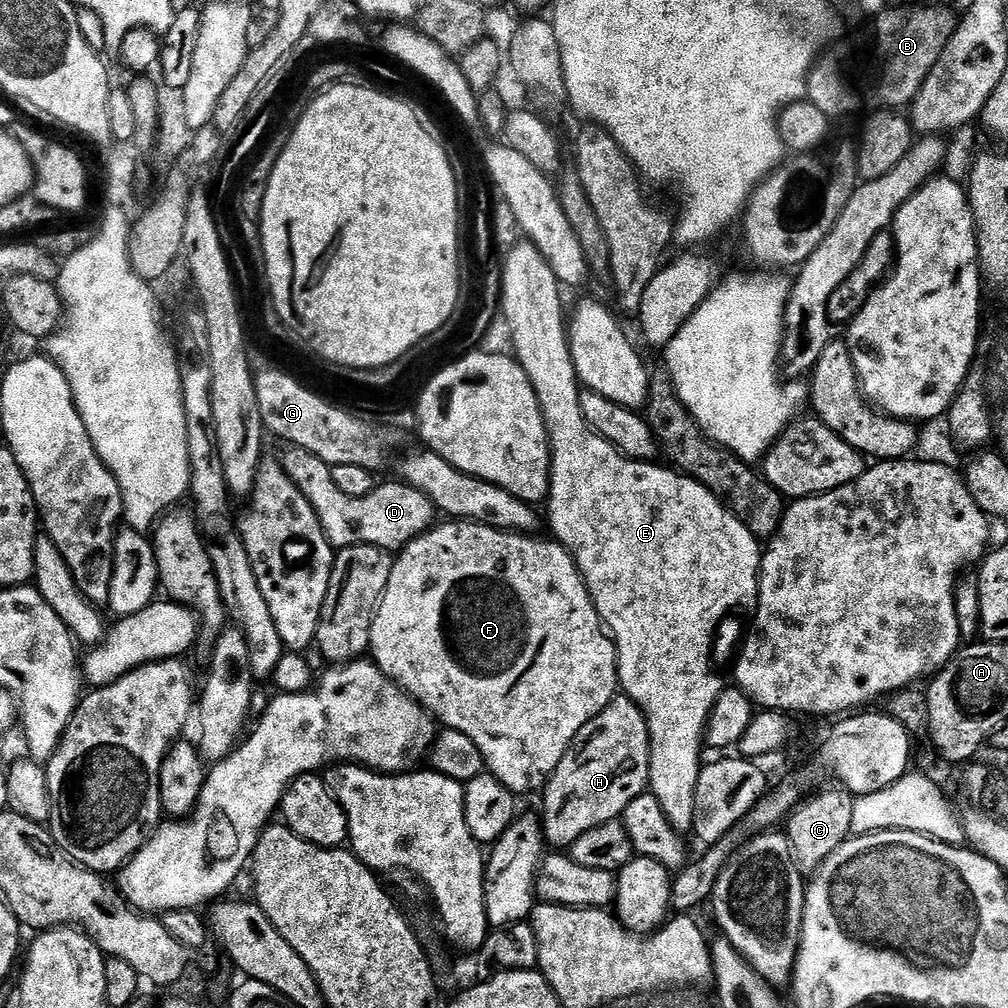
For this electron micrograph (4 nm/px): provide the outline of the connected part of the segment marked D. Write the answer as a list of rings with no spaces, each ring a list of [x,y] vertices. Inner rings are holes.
[[[291,446],[283,449],[284,473],[302,490],[306,502],[314,506],[318,514],[318,522],[332,543],[333,549],[349,548],[355,544],[369,544],[385,548],[390,553],[403,550],[411,540],[417,540],[422,533],[433,527],[438,511],[430,497],[414,489],[405,482],[398,484],[377,483],[366,497],[351,497],[342,494],[331,478],[332,465],[322,462],[310,450],[302,450]],[[436,516],[436,518],[435,518]],[[433,519],[433,520],[432,520]]]

